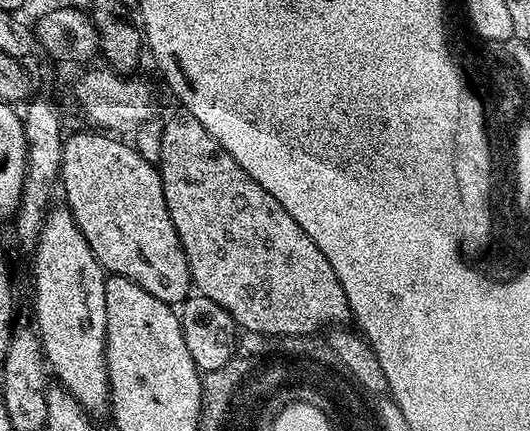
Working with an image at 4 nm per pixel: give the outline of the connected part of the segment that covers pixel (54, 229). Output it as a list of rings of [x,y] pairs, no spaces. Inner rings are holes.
[[[66,204],[47,211],[35,250],[34,328],[43,344],[43,355],[54,380],[79,402],[88,414],[106,414],[111,399],[107,382],[107,277],[93,255],[81,227]]]

